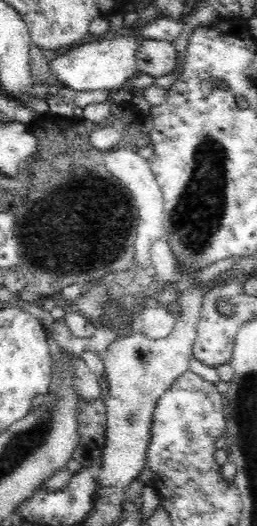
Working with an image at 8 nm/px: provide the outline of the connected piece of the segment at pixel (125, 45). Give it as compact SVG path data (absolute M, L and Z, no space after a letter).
M159 16L139 29L134 27L129 32L119 32L112 39L104 37L102 40L93 39L87 43L83 42L78 47L71 48L67 53L50 61L51 71L53 71L53 75L57 77L58 81L62 81L63 87L75 91L118 89L123 87L127 80L139 73L136 55L139 53L139 47L145 39L169 39L172 42L177 39L177 35L181 33L182 29L182 20L173 21L169 17Z

